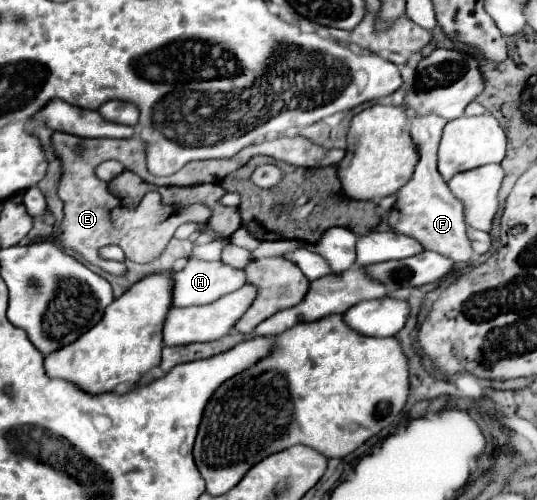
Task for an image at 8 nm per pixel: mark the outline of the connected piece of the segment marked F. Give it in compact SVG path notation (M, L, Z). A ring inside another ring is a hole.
M425 114L425 116L413 116L411 120L411 136L421 150L421 160L415 168L415 174L405 188L399 190L397 204L389 212L389 226L405 236L413 236L415 240L421 240L425 244L425 250L441 252L443 256L449 256L455 262L471 262L475 258L475 252L471 248L469 240L469 224L465 220L465 206L461 200L457 200L445 180L441 180L441 174L437 172L437 146L441 140L443 126L447 124L445 118L437 114Z

